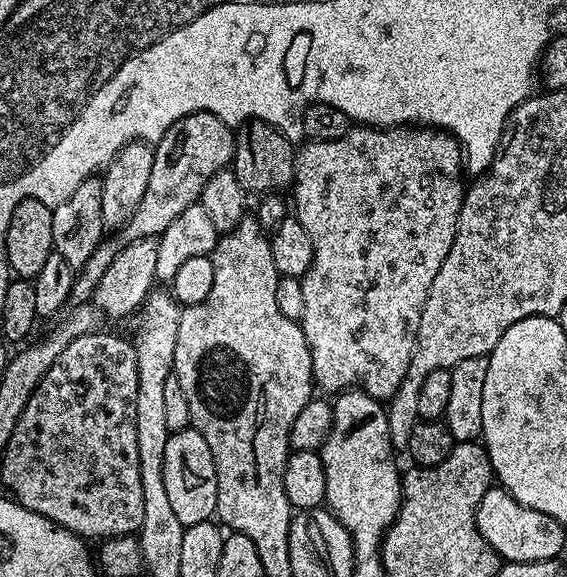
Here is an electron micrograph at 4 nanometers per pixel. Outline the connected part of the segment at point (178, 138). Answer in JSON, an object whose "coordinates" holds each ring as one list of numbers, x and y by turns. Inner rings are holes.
{"coordinates":[[194,112,173,122,173,126,169,126,169,130,165,130,165,134,154,145,153,151,153,171,149,173,149,186,145,186,145,194,141,197,139,207,129,223,120,229,121,239,104,239,93,250,85,266,78,269,70,290,72,305,88,303,92,299,99,280,123,243,159,237,169,226,169,222,173,222,173,218,181,214,181,210,196,204,199,195,205,190,205,182,209,182,213,174,228,167,236,159,237,145,232,125,221,122,221,118,211,112]]}

